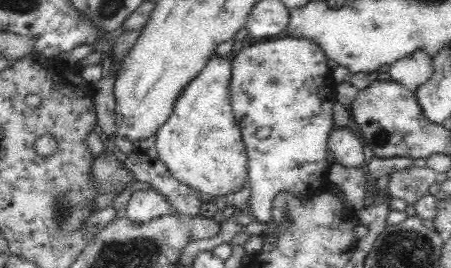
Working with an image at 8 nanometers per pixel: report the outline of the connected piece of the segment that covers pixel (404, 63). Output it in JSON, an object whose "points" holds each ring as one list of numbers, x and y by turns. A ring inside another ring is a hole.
{"points":[[423,50,416,51,410,56,393,62,389,74,392,81,402,84,416,96,418,87,429,81,433,75,431,58]]}

